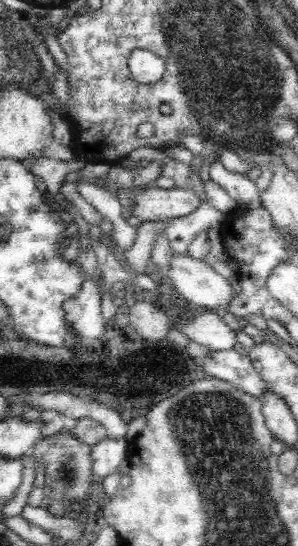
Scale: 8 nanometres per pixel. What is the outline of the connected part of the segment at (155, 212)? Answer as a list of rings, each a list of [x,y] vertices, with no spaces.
[[[151,186],[146,189],[142,190],[135,190],[134,194],[129,194],[133,195],[133,203],[131,206],[131,215],[135,216],[135,218],[139,218],[141,222],[155,222],[155,221],[169,221],[174,218],[181,218],[181,217],[186,217],[187,215],[190,215],[197,207],[201,206],[201,199],[198,197],[197,194],[195,194],[192,190],[187,190],[187,189],[178,189],[178,188],[172,188],[172,189],[160,189],[160,187],[157,186]]]

